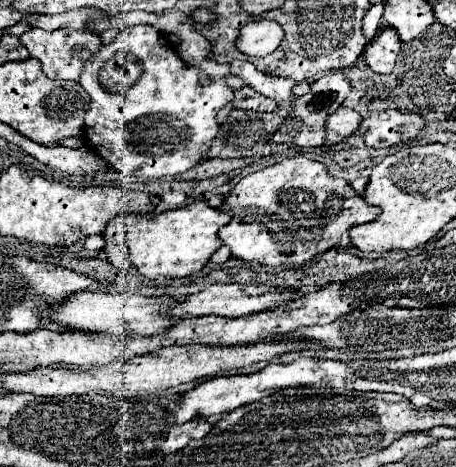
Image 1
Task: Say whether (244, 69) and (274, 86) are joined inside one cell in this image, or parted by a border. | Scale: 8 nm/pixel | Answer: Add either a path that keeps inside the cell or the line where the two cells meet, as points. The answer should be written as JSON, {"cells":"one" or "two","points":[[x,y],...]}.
{"cells":"one","points":[[264,88]]}

